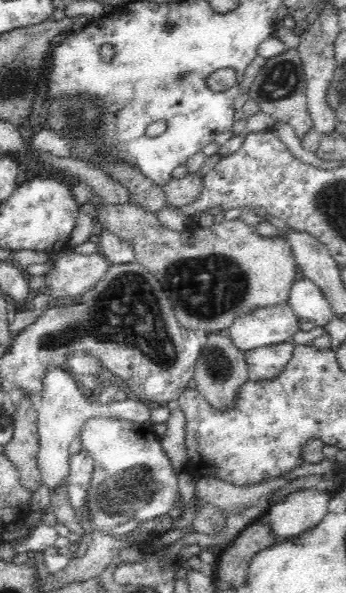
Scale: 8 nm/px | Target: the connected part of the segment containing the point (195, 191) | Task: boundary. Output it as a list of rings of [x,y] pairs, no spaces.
[[[200,171],[187,174],[181,179],[171,178],[165,185],[164,194],[167,204],[177,208],[195,203],[202,190],[202,177]]]

